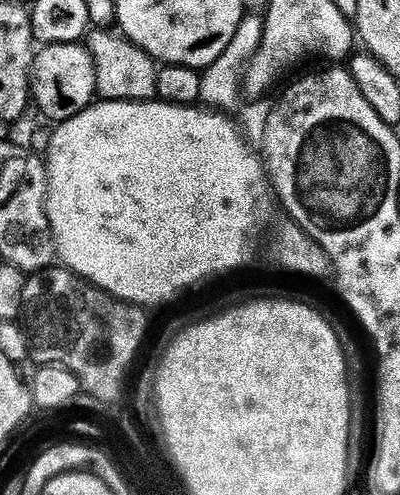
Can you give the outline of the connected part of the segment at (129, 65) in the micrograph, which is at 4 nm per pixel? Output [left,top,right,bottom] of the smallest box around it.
[86,28,158,102]

